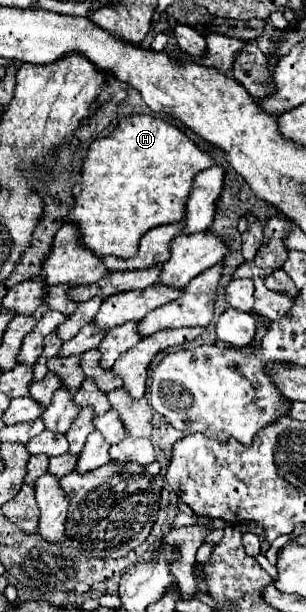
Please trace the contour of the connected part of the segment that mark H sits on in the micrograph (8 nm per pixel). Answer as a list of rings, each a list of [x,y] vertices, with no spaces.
[[[133,115],[133,117],[127,117],[119,123],[119,127],[109,135],[109,137],[103,137],[103,139],[97,139],[91,143],[89,147],[89,153],[85,157],[85,163],[83,163],[83,177],[81,177],[81,187],[83,191],[79,191],[79,195],[75,195],[75,201],[73,201],[73,207],[71,207],[71,215],[67,217],[67,223],[77,223],[79,225],[79,231],[81,231],[81,239],[83,243],[95,251],[99,257],[103,255],[117,255],[117,257],[131,257],[131,255],[137,255],[137,249],[139,249],[139,239],[153,227],[159,227],[159,225],[165,225],[165,223],[177,223],[183,219],[185,215],[185,199],[189,199],[189,191],[193,189],[193,179],[199,171],[205,171],[207,167],[213,167],[215,161],[209,153],[205,153],[203,149],[199,149],[179,127],[171,125],[169,121],[165,119],[159,119],[159,117],[151,117],[151,115]]]

